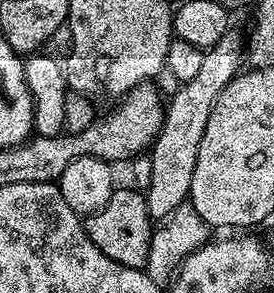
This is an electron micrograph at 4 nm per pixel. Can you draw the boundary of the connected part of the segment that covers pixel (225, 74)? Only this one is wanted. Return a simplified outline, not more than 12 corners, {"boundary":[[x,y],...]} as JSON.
{"boundary":[[229,27],[166,102],[149,150],[152,219],[190,198],[217,95],[245,61]]}

